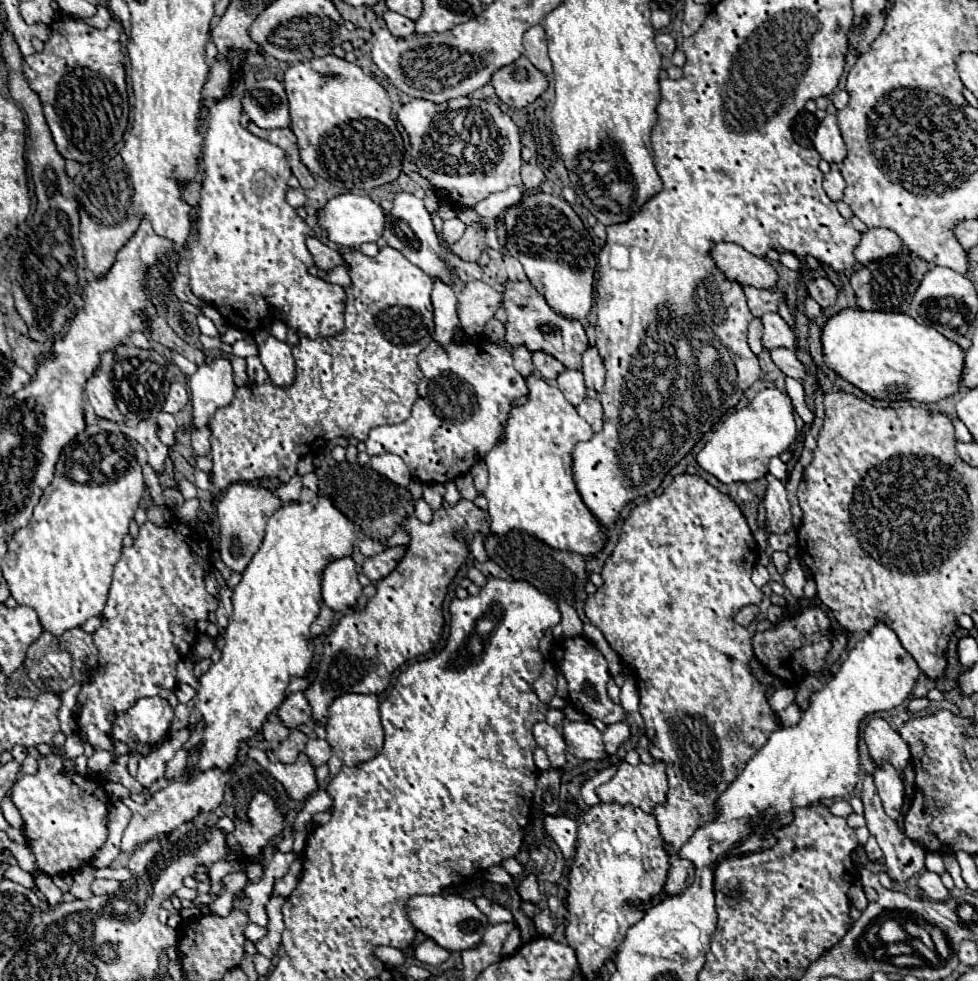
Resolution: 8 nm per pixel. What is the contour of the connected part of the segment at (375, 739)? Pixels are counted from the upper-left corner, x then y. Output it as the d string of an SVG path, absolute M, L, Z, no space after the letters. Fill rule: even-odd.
M345 693L333 701L329 707L329 723L327 723L327 741L333 749L333 757L329 759L331 775L337 775L343 765L355 767L357 763L373 759L383 749L383 727L379 719L379 699L377 695L355 695Z

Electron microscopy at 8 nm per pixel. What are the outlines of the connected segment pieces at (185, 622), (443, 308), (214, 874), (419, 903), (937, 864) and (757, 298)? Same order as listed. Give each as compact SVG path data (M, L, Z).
M173 521L167 527L145 523L139 529L135 543L123 549L123 557L115 565L109 599L103 609L105 621L93 633L95 645L99 649L99 663L95 667L97 673L89 685L83 685L77 697L77 703L81 705L77 711L77 723L83 731L81 741L89 741L93 747L109 749L115 745L115 741L107 737L107 729L111 729L113 721L111 713L129 709L139 697L153 697L155 693L159 693L159 697L167 697L171 693L177 683L175 665L179 659L189 655L191 641L199 637L195 621L207 619L209 613L215 613L219 605L219 599L209 595L205 589L205 575L211 569L209 551L209 543L199 543L197 533L179 521Z
M433 279L433 293L431 301L435 307L435 335L433 339L447 347L453 341L453 333L459 329L459 315L457 315L457 297L449 285Z
M217 861L217 863L213 863L213 865L209 865L207 867L207 873L209 873L209 877L211 877L211 891L209 891L209 895L213 895L213 897L217 897L221 891L221 879L227 875L227 873L233 873L233 871L239 871L239 869L243 869L245 867L245 863L241 863L241 861Z
M415 895L407 901L407 913L421 933L449 951L465 951L477 947L485 929L489 927L485 913L481 913L475 903L461 895Z
M929 853L927 855L927 871L931 873L937 873L937 875L943 875L943 861L941 861L941 855L939 853Z
M743 287L749 309L755 317L763 317L765 313L777 313L779 305L785 303L785 293L779 289L757 289L757 287Z

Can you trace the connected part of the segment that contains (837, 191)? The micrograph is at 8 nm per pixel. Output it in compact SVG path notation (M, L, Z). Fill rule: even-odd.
M831 167L831 171L823 177L823 189L831 201L841 201L843 189L845 189L845 179L841 177L841 171L837 167Z

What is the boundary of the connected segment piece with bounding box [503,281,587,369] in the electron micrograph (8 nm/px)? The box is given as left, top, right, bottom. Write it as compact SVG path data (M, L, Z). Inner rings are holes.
M515 281L505 283L505 303L507 311L507 343L511 347L527 345L529 351L543 349L545 353L551 353L555 359L559 359L567 369L581 369L581 355L587 349L587 335L579 321L567 321L565 317L557 315L535 289L531 289L529 281Z

